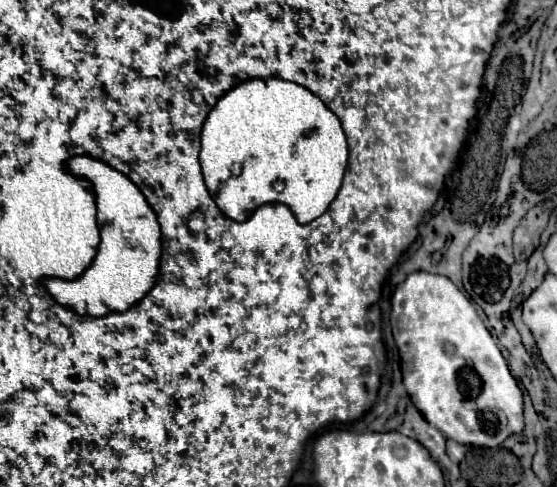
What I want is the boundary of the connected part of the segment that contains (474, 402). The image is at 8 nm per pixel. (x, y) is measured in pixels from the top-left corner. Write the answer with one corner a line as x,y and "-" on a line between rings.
413,272
407,276
405,282
401,282
391,298
391,328
393,328
393,338
395,345
399,348
401,354
401,372
403,372
403,384
413,400
413,404
417,406
417,410
425,416
425,420
439,428
447,438
459,442
459,444
469,444
469,446
487,446
487,448
495,448
499,446
507,436
517,434
523,430
523,394
517,386
517,380
511,376
509,366
501,354
501,350
497,348
493,336
489,334
489,330
485,328
483,320
479,318
477,310
473,308
473,304
461,294
461,290
447,278
447,276
439,276
439,274
431,274
431,272

